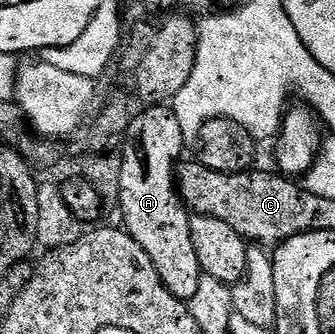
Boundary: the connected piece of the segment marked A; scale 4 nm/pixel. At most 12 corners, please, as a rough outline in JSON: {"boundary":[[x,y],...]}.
{"boundary":[[133,116],[118,203],[125,230],[183,301],[204,274],[178,193],[182,126]]}

